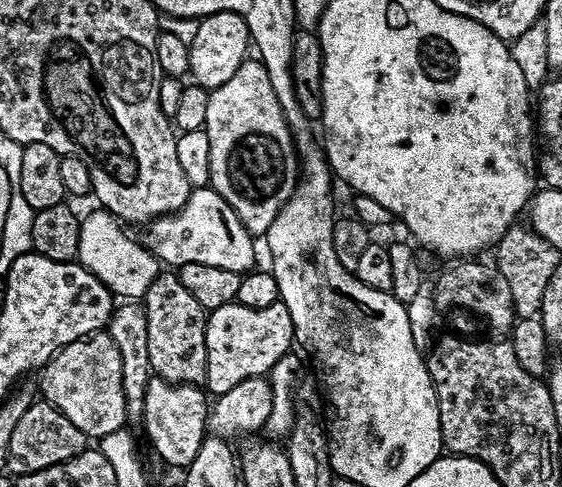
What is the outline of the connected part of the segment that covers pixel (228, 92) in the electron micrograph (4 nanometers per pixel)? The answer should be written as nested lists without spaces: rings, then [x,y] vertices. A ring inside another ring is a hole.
[[[245,60],[223,87],[210,92],[204,131],[211,139],[209,185],[231,203],[249,233],[263,235],[293,193],[299,158],[293,148],[293,134],[261,60]]]

